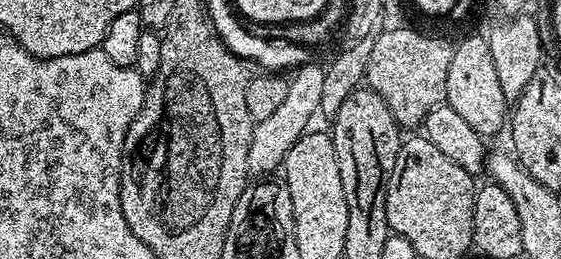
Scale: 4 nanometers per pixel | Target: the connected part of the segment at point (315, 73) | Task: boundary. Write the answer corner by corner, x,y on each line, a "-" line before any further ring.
318,62
308,63
293,73
294,80
289,81
290,90
280,107
264,120
257,121
254,126
254,141
248,150
248,166
250,172
274,172
283,167
288,150
311,127
310,119
319,115
321,99
323,97
323,83
326,68

